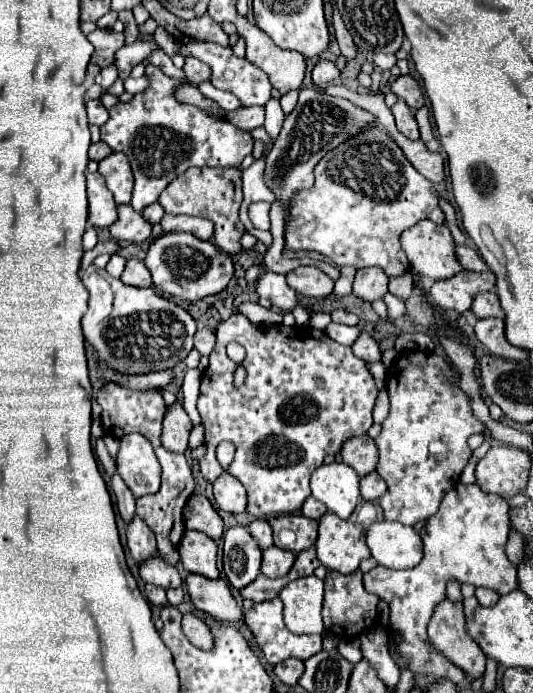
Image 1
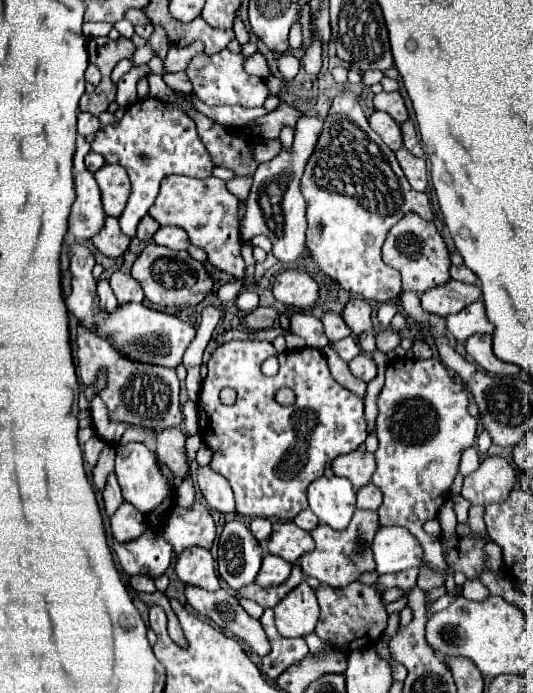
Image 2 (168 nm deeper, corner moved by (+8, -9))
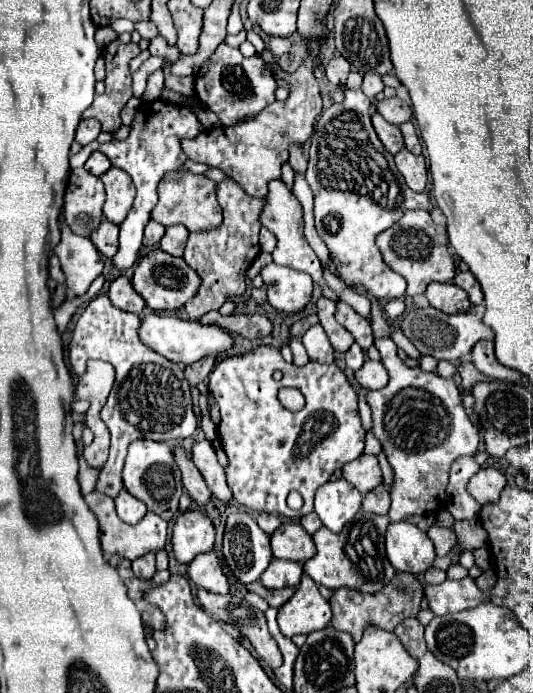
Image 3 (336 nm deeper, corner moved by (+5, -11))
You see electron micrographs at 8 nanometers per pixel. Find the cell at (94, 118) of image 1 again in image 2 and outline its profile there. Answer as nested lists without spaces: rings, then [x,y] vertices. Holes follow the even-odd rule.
[[[79,113],[79,125],[77,125],[77,131],[81,137],[87,137],[87,135],[95,135],[97,129],[101,127],[99,119],[95,115],[89,115],[89,113]]]

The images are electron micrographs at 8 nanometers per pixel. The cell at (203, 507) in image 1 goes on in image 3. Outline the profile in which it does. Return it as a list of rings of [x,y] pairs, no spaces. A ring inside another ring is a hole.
[[[186,511],[172,527],[172,551],[180,563],[190,563],[196,555],[214,547],[214,525],[200,511]]]

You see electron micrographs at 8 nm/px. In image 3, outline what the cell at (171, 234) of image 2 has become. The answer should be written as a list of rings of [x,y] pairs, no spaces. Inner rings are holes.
[[[184,225],[166,227],[166,235],[160,241],[160,249],[174,255],[174,257],[182,257],[186,239],[188,239],[188,229]]]

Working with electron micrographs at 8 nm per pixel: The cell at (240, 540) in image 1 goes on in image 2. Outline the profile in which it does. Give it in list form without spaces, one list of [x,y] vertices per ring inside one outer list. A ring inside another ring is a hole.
[[[227,521],[219,537],[219,575],[239,593],[251,585],[261,567],[263,549],[241,521]]]

